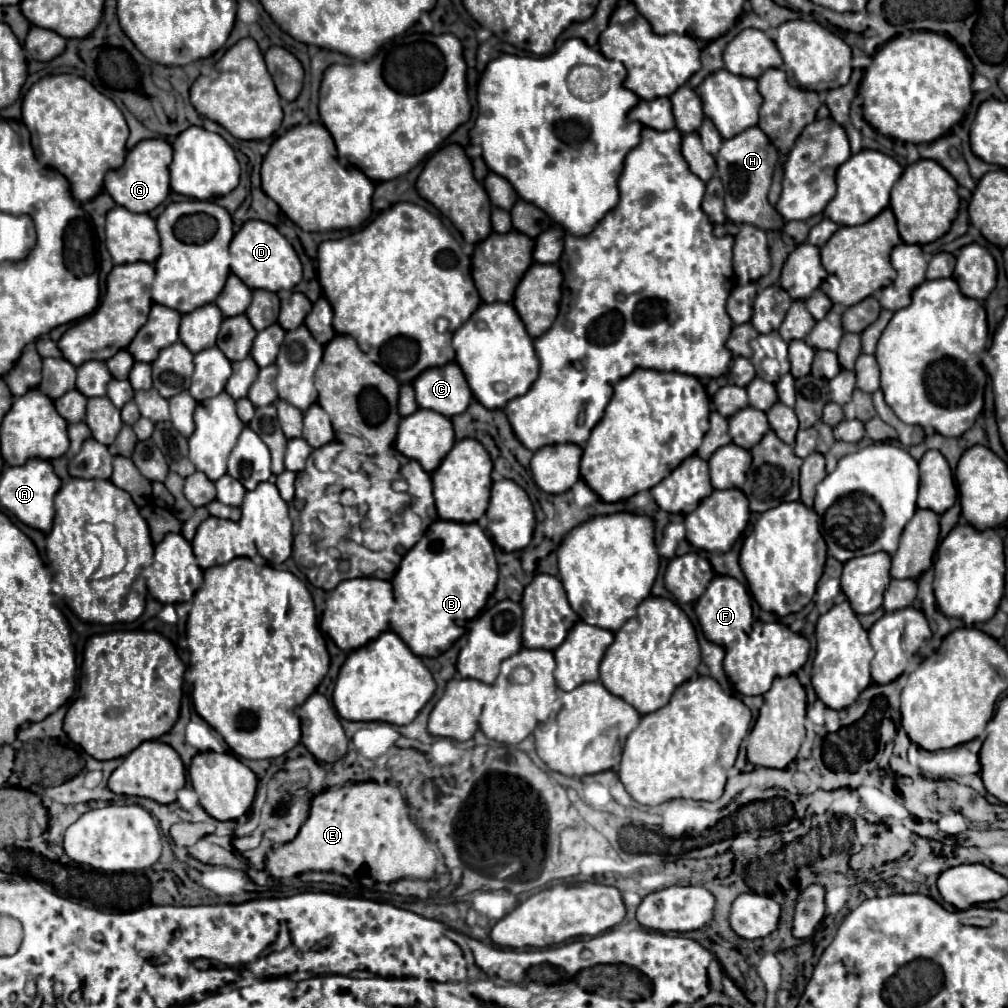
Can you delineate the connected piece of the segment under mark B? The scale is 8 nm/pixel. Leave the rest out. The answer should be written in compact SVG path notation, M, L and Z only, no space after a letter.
M436 521L428 527L424 537L410 549L410 553L406 553L400 563L400 569L392 579L396 605L390 613L390 629L398 633L418 657L438 657L468 631L468 623L482 611L490 593L494 591L496 579L498 563L494 557L494 545L478 523Z

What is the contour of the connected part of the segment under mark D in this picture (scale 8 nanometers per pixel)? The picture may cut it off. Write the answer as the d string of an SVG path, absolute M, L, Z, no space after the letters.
M232 221L232 241L230 241L230 255L232 253L232 263L230 263L230 271L240 279L240 281L246 281L246 287L250 287L250 289L266 289L266 291L272 291L272 293L278 293L278 291L282 291L282 289L292 289L292 287L296 287L298 283L300 283L300 279L302 279L302 263L300 263L300 259L298 259L298 255L296 255L296 251L292 249L292 245L286 241L286 237L282 235L282 233L278 233L278 229L276 227L272 227L270 223L264 223L264 221L246 221L240 227L240 231L233 233L233 221Z

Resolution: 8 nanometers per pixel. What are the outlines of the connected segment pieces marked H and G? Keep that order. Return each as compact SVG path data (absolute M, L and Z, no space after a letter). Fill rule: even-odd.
M750 127L740 135L722 141L722 149L716 155L716 177L724 185L724 203L726 217L734 223L758 225L758 229L778 231L784 225L782 215L768 203L768 185L772 183L772 173L778 161L778 153L772 147L770 139L762 133L760 127ZM766 201L766 207L764 207ZM766 209L766 211L764 211Z
M164 139L140 141L132 151L128 151L126 161L120 169L110 171L104 179L104 191L116 201L116 205L126 207L132 213L148 213L158 207L170 193L170 161L172 147Z

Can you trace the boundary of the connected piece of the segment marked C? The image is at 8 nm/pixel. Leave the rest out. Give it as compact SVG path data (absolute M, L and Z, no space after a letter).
M452 361L444 367L426 369L414 379L416 401L422 409L436 411L444 417L454 417L466 411L472 393L462 369Z

